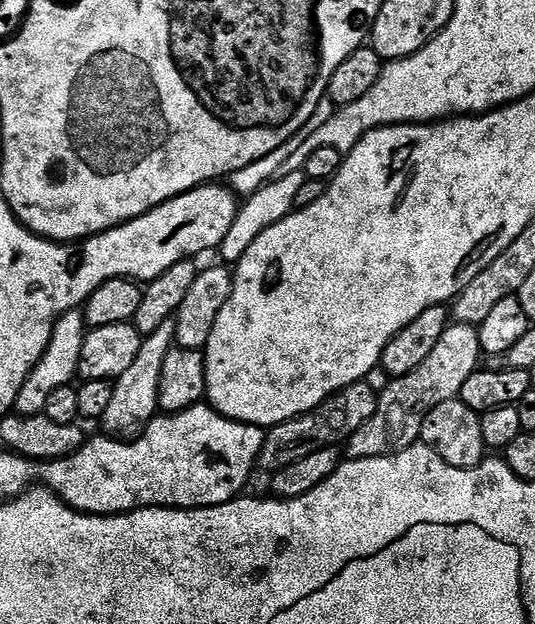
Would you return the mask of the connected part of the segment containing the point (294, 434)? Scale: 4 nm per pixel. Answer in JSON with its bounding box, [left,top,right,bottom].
[258,381,380,473]

